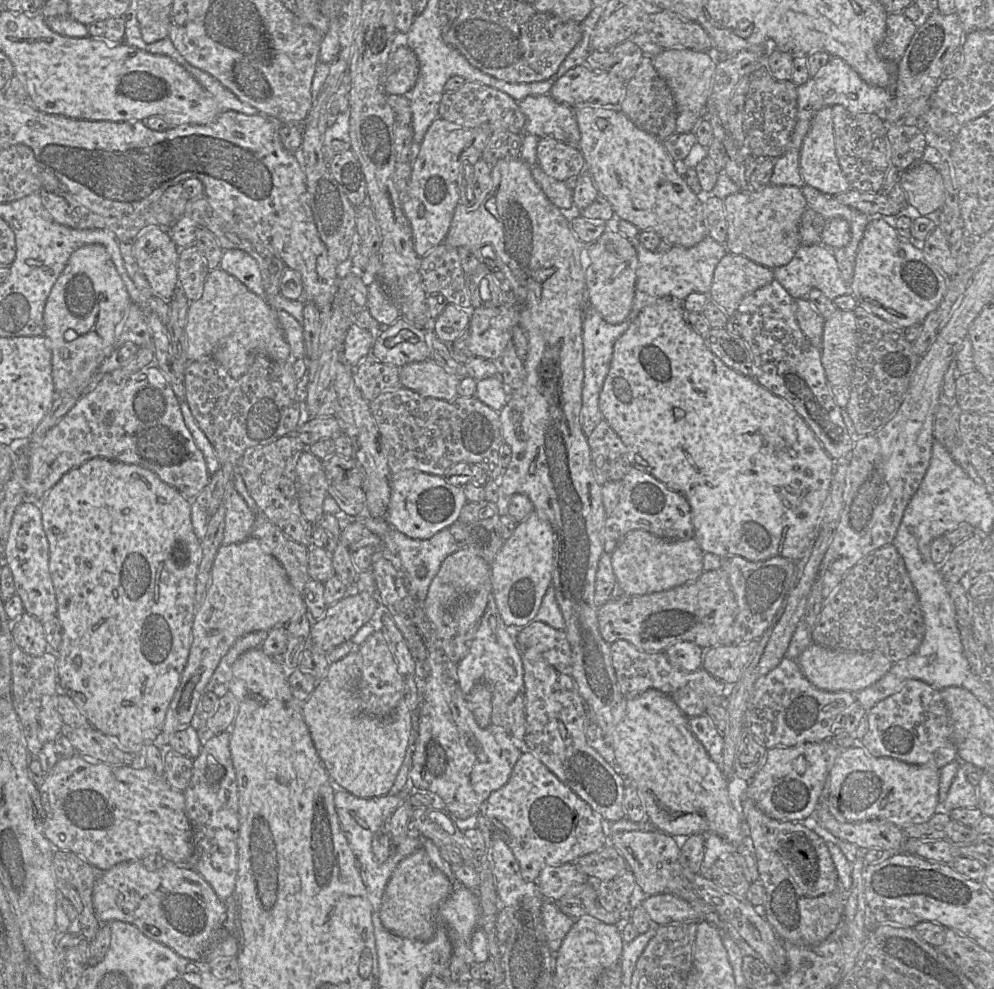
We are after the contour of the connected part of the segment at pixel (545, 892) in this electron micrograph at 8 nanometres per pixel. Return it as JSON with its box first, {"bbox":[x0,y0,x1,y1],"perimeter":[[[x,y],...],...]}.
{"bbox":[536,863,588,901],"perimeter":[[[565,863],[561,866],[548,866],[541,870],[536,883],[543,898],[557,901],[571,887],[588,880],[588,877],[573,863]]]}

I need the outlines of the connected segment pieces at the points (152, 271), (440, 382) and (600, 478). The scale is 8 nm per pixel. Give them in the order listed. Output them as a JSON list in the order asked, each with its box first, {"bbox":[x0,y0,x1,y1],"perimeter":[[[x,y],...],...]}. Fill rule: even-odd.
[{"bbox":[133,228,180,301],"perimeter":[[[163,228],[141,233],[133,245],[133,255],[151,287],[170,301],[179,285],[178,259],[180,249]]]},{"bbox":[399,359,459,400],"perimeter":[[[433,359],[399,367],[401,385],[423,397],[453,400],[458,397],[459,377],[448,373]]]},{"bbox":[587,419,633,484],"perimeter":[[[603,419],[587,439],[598,484],[622,481],[633,467],[633,462],[619,435]]]}]

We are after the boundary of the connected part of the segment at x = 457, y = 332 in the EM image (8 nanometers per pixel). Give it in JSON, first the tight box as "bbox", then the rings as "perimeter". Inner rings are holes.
{"bbox":[432,303,471,343],"perimeter":[[[448,303],[444,311],[432,321],[432,329],[440,340],[452,343],[468,329],[471,311]]]}

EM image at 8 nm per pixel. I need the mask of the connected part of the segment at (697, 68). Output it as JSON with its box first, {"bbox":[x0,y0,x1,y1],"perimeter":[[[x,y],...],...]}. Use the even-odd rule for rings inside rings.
{"bbox":[652,48,718,132],"perimeter":[[[669,48],[663,49],[652,59],[654,68],[671,89],[676,102],[676,132],[694,132],[700,120],[706,117],[706,105],[712,91],[718,62],[715,53],[688,48]]]}

